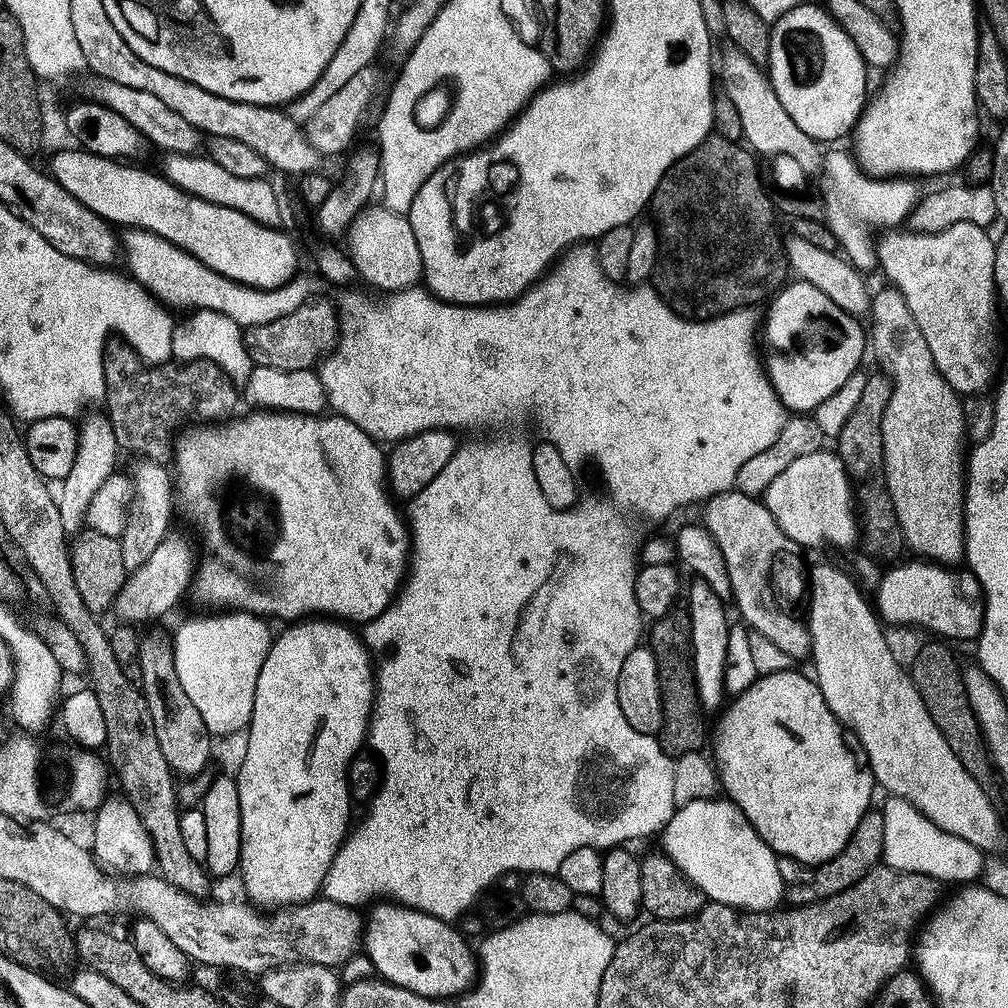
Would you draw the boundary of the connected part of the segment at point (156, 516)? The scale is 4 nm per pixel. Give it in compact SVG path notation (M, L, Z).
M141 459L141 463L136 469L130 472L132 478L132 487L134 489L135 499L132 506L128 510L128 521L122 530L122 534L118 538L122 546L122 562L125 569L135 570L146 562L146 558L150 558L150 554L154 554L154 550L158 550L158 542L162 542L164 536L169 535L172 524L172 500L174 504L174 480L170 475L169 469L165 465L154 462L153 460Z

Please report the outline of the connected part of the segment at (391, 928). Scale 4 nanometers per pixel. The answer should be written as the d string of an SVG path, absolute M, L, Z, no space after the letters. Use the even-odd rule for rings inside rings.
M380 902L363 925L362 948L368 951L372 964L379 975L391 984L402 986L406 990L414 990L414 994L434 996L437 998L453 998L461 992L467 993L473 987L478 976L478 960L474 948L464 941L462 933L449 921L440 920L419 908L405 906L400 902Z

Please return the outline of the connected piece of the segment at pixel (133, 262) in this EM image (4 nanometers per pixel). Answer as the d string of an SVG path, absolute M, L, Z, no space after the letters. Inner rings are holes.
M129 227L122 236L122 260L128 263L127 271L132 279L165 306L188 308L184 310L214 310L234 318L234 322L244 328L255 324L274 322L298 306L302 306L313 295L312 284L303 274L286 281L277 288L252 288L216 273L185 248L170 243L166 238L144 228Z

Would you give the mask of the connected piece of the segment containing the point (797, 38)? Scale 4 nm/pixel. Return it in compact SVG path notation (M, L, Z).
M802 2L796 8L791 8L782 18L778 18L771 25L770 58L766 65L768 79L772 88L778 94L778 102L786 106L786 114L798 122L798 130L806 130L810 138L817 142L824 140L840 140L844 135L855 129L856 121L869 99L868 75L870 69L864 63L864 56L854 46L854 42L837 26L835 20L828 15L823 7L816 4Z

